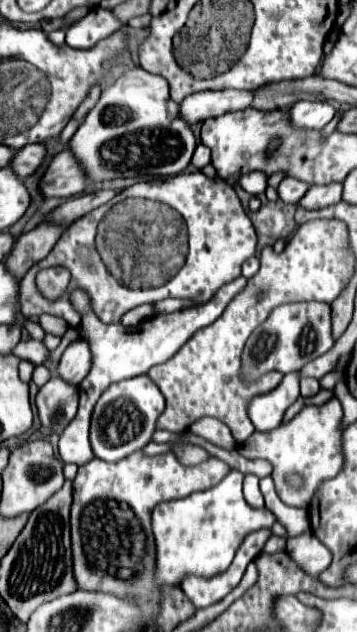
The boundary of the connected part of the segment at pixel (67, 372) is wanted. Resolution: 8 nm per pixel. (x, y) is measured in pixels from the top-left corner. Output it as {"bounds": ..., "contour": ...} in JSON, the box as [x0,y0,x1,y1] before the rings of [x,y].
{"bounds":[57,339,91,385],"contour":[[[77,339],[65,349],[65,353],[63,353],[61,361],[59,361],[57,373],[65,381],[79,385],[83,381],[83,377],[89,373],[89,369],[91,369],[89,343],[87,343],[87,339]]]}

